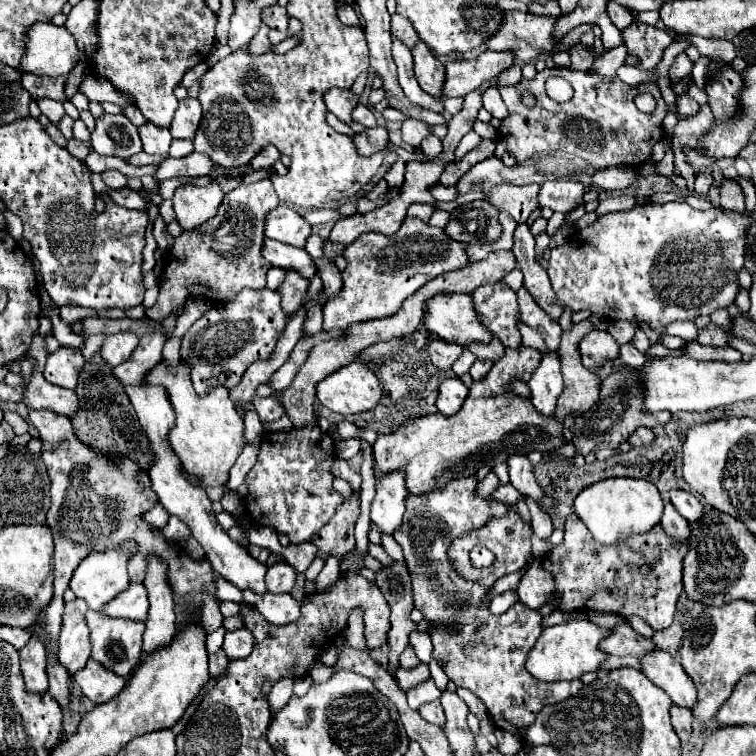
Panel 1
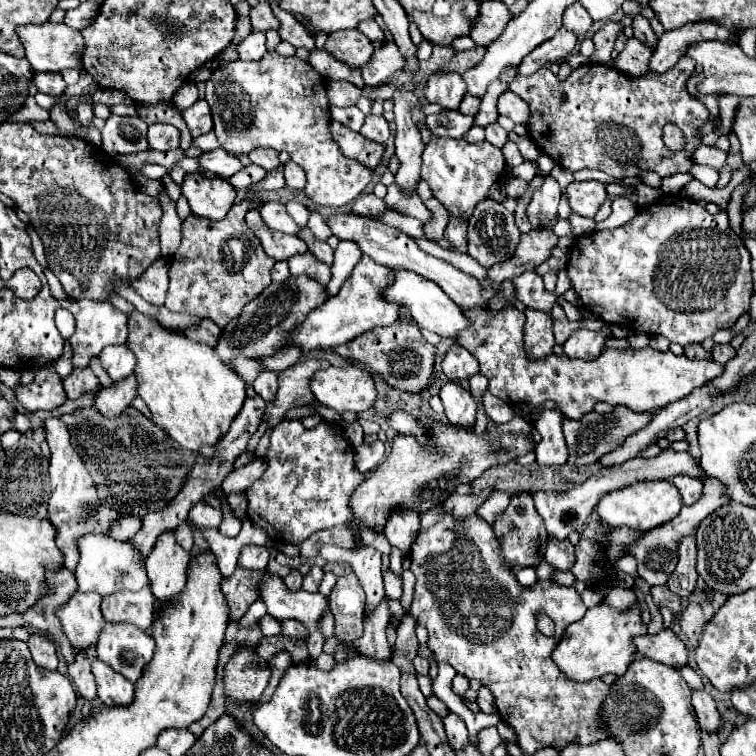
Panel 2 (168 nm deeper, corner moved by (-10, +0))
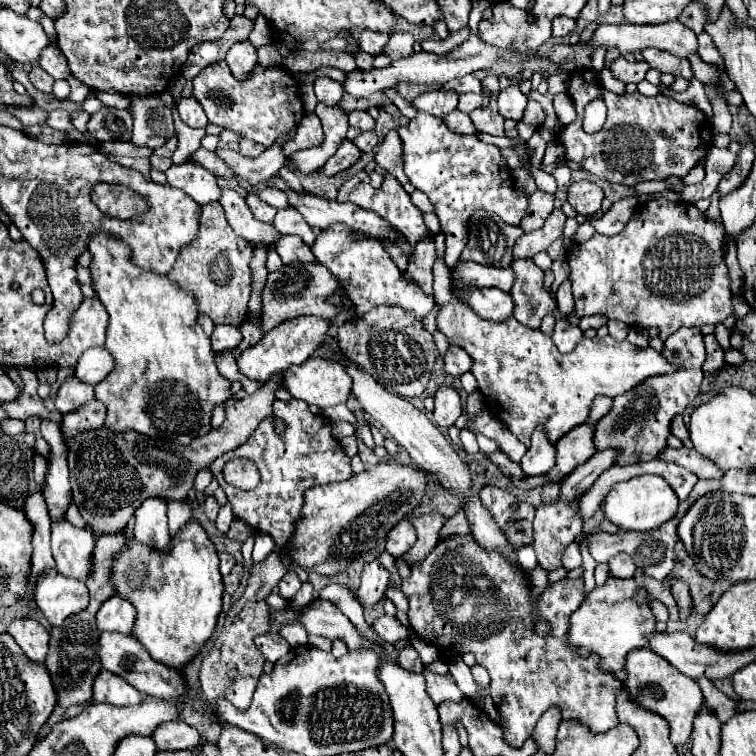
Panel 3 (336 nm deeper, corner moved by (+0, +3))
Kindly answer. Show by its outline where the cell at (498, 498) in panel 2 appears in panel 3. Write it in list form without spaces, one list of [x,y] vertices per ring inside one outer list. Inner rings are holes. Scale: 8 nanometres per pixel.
[[[455,513],[451,519],[447,519],[447,523],[441,527],[441,533],[439,533],[439,541],[451,537],[451,535],[467,535],[469,533],[469,525],[465,523],[465,513]]]

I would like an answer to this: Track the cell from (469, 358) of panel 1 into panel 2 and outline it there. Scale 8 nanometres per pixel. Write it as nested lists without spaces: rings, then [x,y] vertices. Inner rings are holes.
[[[473,374],[469,378],[469,384],[471,384],[471,394],[475,400],[481,400],[485,388],[487,388],[487,378],[483,374]]]

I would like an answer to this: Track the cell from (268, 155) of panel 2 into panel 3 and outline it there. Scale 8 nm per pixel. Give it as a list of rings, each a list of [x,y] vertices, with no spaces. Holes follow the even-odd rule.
[[[241,139],[241,143],[239,143],[239,153],[245,155],[245,157],[259,157],[263,153],[263,149],[265,147],[261,147],[261,145],[257,145],[255,141],[249,141],[249,139]]]

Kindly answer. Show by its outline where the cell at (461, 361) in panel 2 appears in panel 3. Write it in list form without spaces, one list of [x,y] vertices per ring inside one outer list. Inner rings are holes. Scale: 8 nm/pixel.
[[[451,345],[451,347],[447,349],[447,353],[445,353],[443,359],[445,359],[445,371],[447,371],[449,375],[453,375],[453,377],[461,377],[461,375],[467,373],[467,371],[471,369],[471,365],[473,365],[469,353],[463,351],[463,349],[457,347],[457,345]]]

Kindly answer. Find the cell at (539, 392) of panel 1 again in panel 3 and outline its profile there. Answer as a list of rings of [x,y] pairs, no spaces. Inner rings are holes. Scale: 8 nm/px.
[[[537,429],[531,437],[531,447],[521,459],[521,469],[527,477],[547,473],[555,465],[555,447],[547,441],[545,433]]]

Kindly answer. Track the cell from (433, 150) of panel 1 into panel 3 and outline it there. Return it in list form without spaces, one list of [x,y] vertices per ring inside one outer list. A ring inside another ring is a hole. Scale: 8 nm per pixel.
[[[417,113],[415,119],[409,121],[407,127],[399,127],[399,135],[403,141],[403,161],[405,161],[405,175],[409,183],[423,191],[431,203],[435,205],[435,213],[441,221],[441,229],[447,239],[447,251],[445,251],[445,263],[447,267],[453,267],[467,245],[469,235],[469,219],[477,209],[485,209],[501,217],[509,225],[519,225],[521,219],[527,213],[527,197],[521,191],[513,191],[513,179],[509,177],[507,163],[501,157],[501,151],[497,145],[489,145],[479,141],[475,135],[459,135],[453,133],[443,119],[437,119],[429,113]]]

